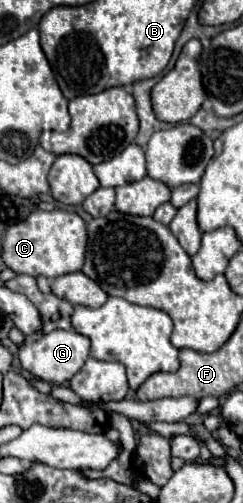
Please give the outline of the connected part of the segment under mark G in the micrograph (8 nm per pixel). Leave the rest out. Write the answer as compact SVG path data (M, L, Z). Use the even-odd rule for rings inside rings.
M53 330L49 334L43 334L39 340L31 344L23 344L19 350L21 366L35 378L51 382L51 384L63 384L69 382L75 372L85 364L89 358L89 338L83 334L77 334L75 330Z

